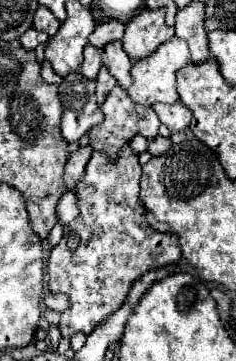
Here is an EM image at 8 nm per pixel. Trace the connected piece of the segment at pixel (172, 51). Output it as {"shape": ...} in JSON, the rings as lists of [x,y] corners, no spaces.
{"shape":[[[173,37],[171,41],[163,43],[163,47],[159,47],[151,57],[133,63],[131,67],[131,77],[133,77],[133,85],[127,89],[129,97],[135,103],[141,103],[145,107],[161,101],[161,103],[175,103],[177,101],[177,89],[175,89],[175,75],[177,71],[187,65],[191,59],[187,57],[187,43],[179,41],[179,37]]]}

